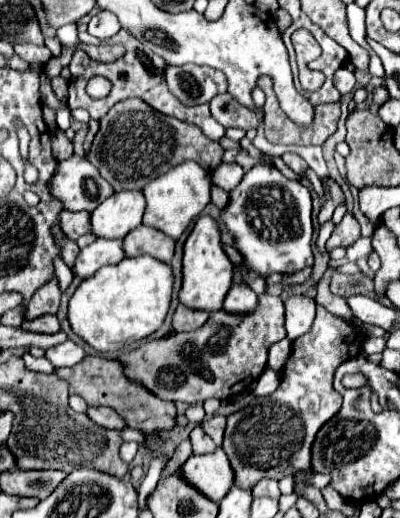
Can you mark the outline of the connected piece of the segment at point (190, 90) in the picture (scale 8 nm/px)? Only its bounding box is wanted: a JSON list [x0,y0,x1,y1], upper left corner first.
[165,64,227,106]

